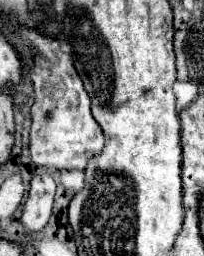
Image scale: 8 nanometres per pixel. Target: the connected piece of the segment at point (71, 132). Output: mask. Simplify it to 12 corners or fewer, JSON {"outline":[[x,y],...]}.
{"outline":[[19,27],[29,77],[31,159],[85,169],[103,149],[83,81],[55,39]]}

